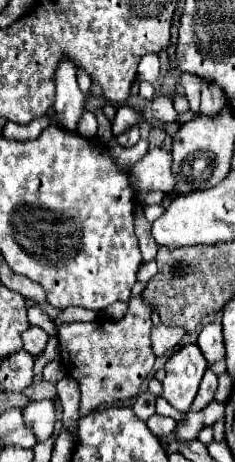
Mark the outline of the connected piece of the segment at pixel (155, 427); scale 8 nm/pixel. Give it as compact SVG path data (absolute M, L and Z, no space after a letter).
M155 413L146 422L147 426L155 435L165 437L173 432L176 422L173 418Z

